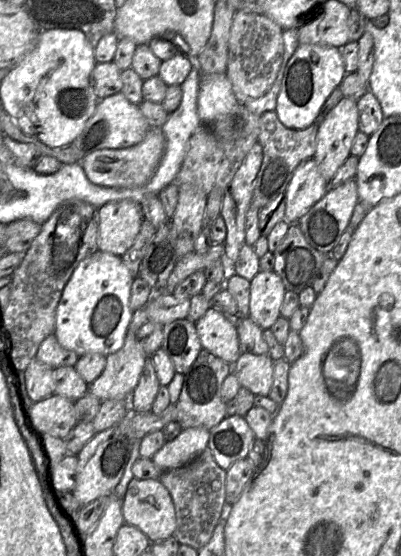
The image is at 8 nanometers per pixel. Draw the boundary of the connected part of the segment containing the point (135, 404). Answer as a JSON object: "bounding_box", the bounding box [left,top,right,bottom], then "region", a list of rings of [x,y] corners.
{"bounding_box":[129,357,160,413],"region":[[[148,357],[138,385],[129,398],[130,409],[139,413],[150,411],[160,386],[152,358]]]}

